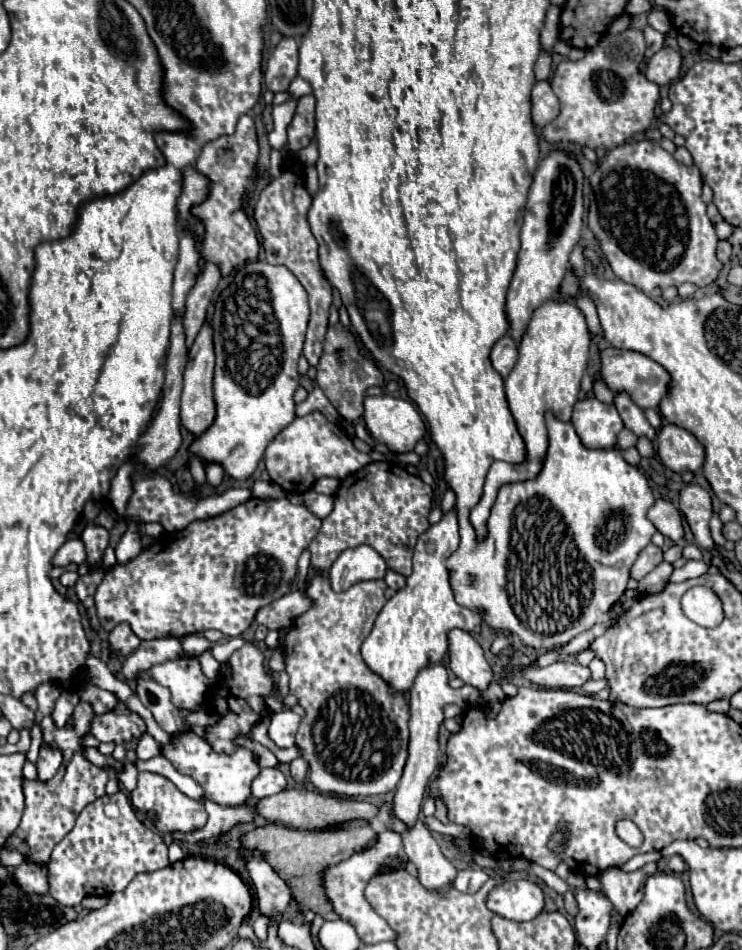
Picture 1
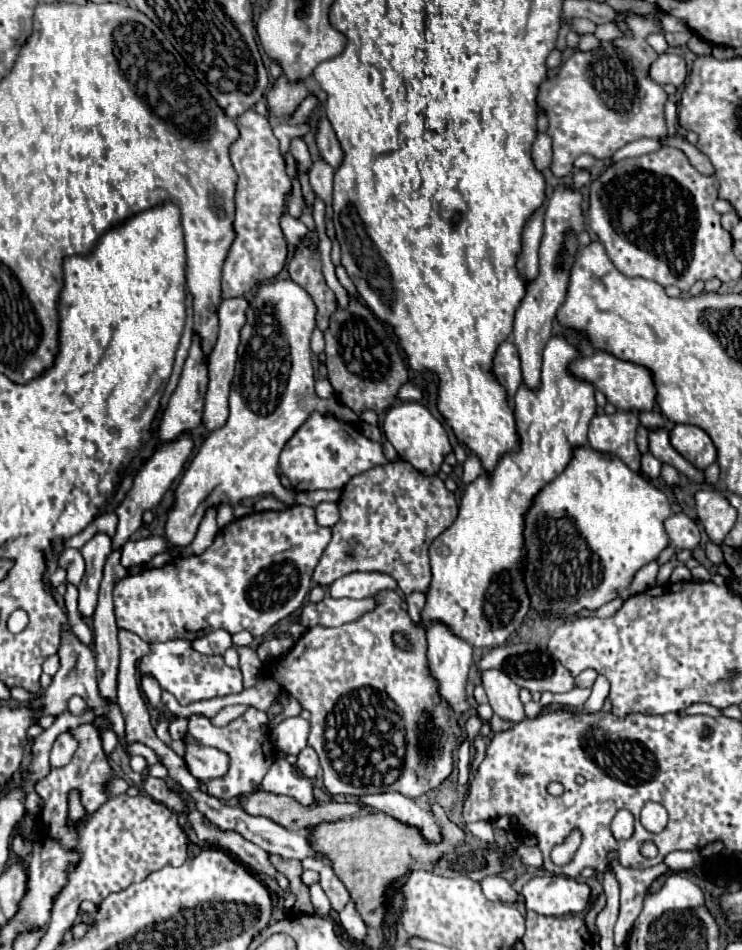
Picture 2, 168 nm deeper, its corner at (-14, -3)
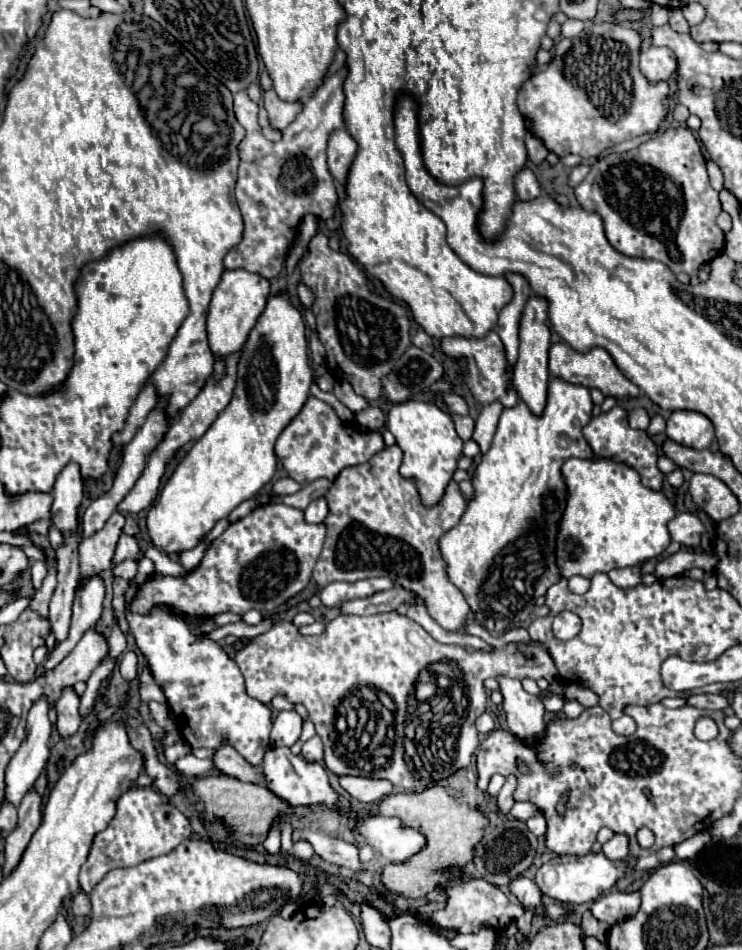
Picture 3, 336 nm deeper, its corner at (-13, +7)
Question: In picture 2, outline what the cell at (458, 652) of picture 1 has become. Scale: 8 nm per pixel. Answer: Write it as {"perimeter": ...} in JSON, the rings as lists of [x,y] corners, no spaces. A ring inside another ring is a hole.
{"perimeter":[[[486,670],[486,674],[482,674],[482,686],[496,716],[512,724],[526,720],[524,704],[518,698],[520,688],[506,674],[502,674],[500,670]]]}

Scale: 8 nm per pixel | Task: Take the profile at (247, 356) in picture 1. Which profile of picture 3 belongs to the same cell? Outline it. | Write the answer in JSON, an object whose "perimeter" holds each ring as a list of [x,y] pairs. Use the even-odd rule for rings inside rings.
{"perimeter":[[[281,290],[267,298],[263,314],[257,318],[257,324],[251,328],[247,342],[241,348],[241,356],[237,362],[237,386],[233,390],[231,402],[217,416],[211,428],[193,444],[187,456],[177,464],[173,476],[161,490],[161,498],[147,514],[147,528],[157,548],[179,554],[197,546],[217,520],[227,518],[235,506],[239,506],[243,500],[253,498],[273,478],[277,470],[273,446],[281,430],[299,414],[299,410],[307,402],[311,384],[313,370],[309,368],[303,314],[291,302],[287,290]]]}

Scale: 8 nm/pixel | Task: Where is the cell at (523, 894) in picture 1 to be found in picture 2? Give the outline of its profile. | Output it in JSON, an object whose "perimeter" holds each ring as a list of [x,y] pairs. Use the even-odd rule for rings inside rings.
{"perimeter":[[[546,872],[524,884],[522,894],[528,910],[544,916],[566,916],[580,914],[588,908],[592,888],[584,880]]]}

